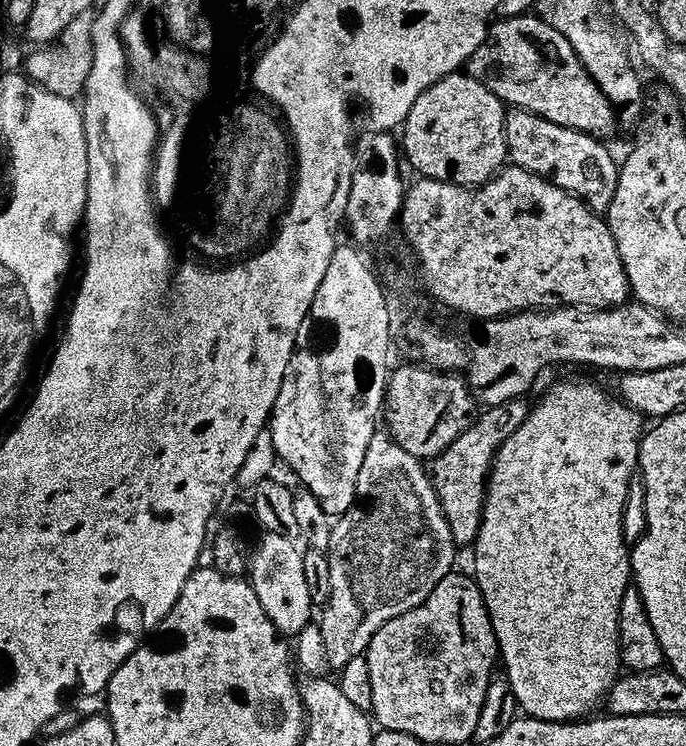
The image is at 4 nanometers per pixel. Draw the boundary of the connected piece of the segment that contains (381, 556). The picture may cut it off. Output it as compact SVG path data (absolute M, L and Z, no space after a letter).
M377 434L368 447L364 463L368 493L365 496L363 493L352 511L335 521L331 544L327 548L330 598L323 607L324 617L319 618L318 625L326 642L329 669L332 670L344 668L350 658L365 655L370 638L374 638L390 618L398 618L398 614L406 614L406 610L414 610L414 606L426 602L430 590L453 571L452 563L458 551L429 469L420 465L423 464L421 457L407 452L399 441Z

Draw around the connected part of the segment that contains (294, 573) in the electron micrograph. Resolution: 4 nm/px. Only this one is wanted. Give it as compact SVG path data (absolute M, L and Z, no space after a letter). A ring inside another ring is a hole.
M263 531L260 536L257 548L249 555L248 581L275 628L281 635L292 638L313 619L314 605L306 579L303 551L295 541L280 534Z

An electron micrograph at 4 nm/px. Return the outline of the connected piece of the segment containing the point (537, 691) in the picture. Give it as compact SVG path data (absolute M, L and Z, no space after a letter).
M564 380L561 384L556 384L544 397L540 400L540 405L533 407L529 416L524 420L522 426L511 435L507 442L496 452L496 458L492 462L492 470L488 474L488 491L484 493L484 514L480 529L476 535L476 543L474 551L476 551L476 572L474 571L474 579L477 586L482 590L482 598L486 602L486 610L490 614L490 622L492 629L496 635L496 645L500 648L498 657L499 663L502 665L503 675L510 682L510 690L514 690L514 698L516 699L517 709L523 715L533 716L539 720L563 720L565 722L575 722L581 718L587 717L588 712L596 703L603 701L611 690L614 681L621 675L622 661L620 658L620 607L622 606L622 594L630 587L630 577L632 574L632 562L630 559L629 541L624 541L624 507L628 504L628 483L631 482L632 476L637 475L638 465L640 463L640 438L646 431L645 417L640 413L629 408L619 395L607 392L600 384L595 384L592 380Z

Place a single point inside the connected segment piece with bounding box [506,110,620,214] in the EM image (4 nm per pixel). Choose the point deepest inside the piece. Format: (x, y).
(580, 164)

